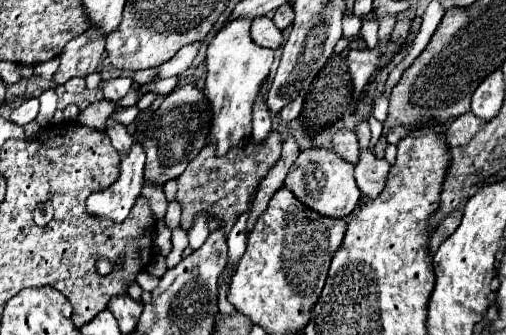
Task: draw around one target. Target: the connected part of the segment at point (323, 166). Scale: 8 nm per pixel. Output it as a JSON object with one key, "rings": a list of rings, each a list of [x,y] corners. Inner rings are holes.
{"rings":[[[309,147],[299,153],[299,157],[293,163],[293,169],[289,169],[285,187],[289,187],[303,205],[329,217],[349,215],[361,197],[361,191],[353,177],[353,165],[341,159],[331,149],[323,149],[323,147]]]}

